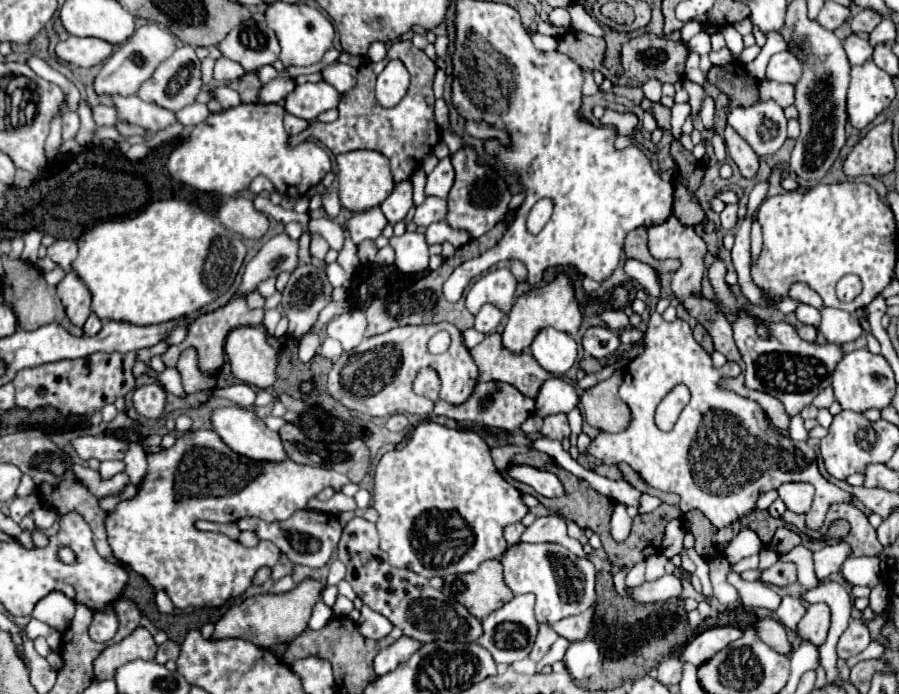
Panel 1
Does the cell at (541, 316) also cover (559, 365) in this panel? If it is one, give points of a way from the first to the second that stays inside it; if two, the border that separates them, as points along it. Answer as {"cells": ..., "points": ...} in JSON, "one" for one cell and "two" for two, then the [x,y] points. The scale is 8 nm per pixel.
{"cells":"two","points":[[530,351],[536,335],[545,328],[553,327],[572,336]]}

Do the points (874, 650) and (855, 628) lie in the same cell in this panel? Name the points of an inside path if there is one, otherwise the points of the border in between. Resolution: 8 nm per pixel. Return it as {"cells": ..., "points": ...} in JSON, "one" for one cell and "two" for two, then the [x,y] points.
{"cells":"two","points":[[846,660],[864,651],[864,649],[866,649],[866,647],[868,647],[868,645],[870,645],[870,643],[873,641]]}

